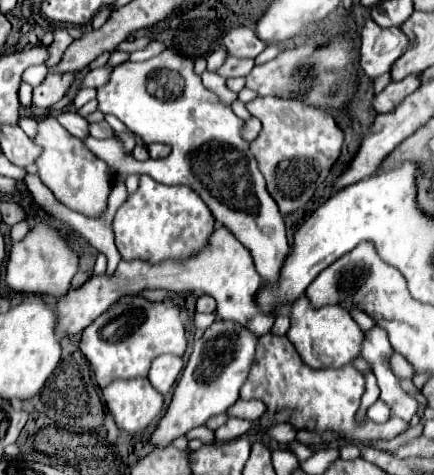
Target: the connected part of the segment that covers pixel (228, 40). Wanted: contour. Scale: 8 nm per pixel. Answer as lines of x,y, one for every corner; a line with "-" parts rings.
239,25
239,27
231,29
225,35
225,47
227,47
229,55
235,55
235,57
251,57
253,59
253,57
257,57
267,47
267,43
261,41
251,27

